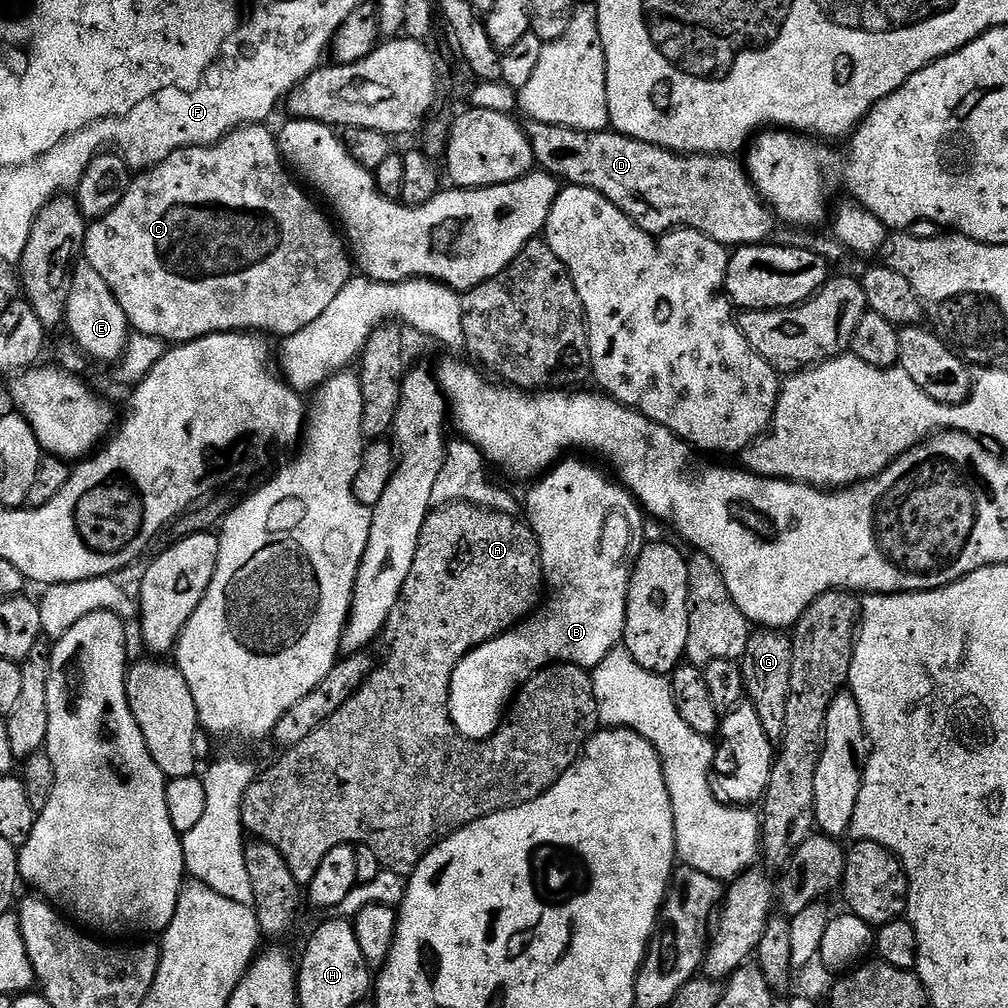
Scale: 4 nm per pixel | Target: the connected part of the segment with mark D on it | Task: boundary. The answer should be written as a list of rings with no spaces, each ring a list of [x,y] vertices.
[[[528,120],[523,129],[532,147],[532,159],[543,171],[565,185],[589,188],[602,194],[651,236],[657,237],[677,228],[692,228],[714,242],[735,250],[745,244],[765,243],[778,225],[777,217],[753,184],[747,167],[741,161],[739,164],[735,155],[681,154],[659,148],[650,142],[638,142],[620,132],[587,132],[537,120]]]

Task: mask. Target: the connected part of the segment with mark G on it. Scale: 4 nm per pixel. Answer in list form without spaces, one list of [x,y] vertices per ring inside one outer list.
[[[757,629],[747,642],[746,654],[741,656],[740,665],[747,699],[755,707],[761,719],[762,730],[774,742],[779,742],[786,728],[787,699],[790,694],[793,646],[791,637],[777,629]]]

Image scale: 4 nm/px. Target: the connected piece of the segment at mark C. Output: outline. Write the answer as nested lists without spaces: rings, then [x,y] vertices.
[[[263,123],[247,124],[236,128],[216,144],[194,145],[192,148],[174,150],[164,161],[141,171],[126,190],[122,202],[118,202],[118,206],[114,206],[110,214],[89,223],[88,233],[84,239],[83,259],[90,266],[94,266],[94,270],[98,270],[102,278],[106,278],[106,286],[110,286],[118,306],[122,306],[129,325],[141,336],[154,336],[165,342],[186,344],[189,340],[213,336],[215,332],[249,334],[273,332],[274,335],[280,336],[279,338],[298,334],[298,330],[310,326],[310,322],[314,322],[314,318],[323,314],[330,307],[330,302],[338,298],[342,286],[346,286],[346,282],[354,275],[354,260],[346,247],[345,237],[338,231],[337,225],[333,221],[333,225],[328,221],[329,213],[327,211],[324,213],[292,181],[291,175],[293,176],[293,173],[280,153],[279,139]]]

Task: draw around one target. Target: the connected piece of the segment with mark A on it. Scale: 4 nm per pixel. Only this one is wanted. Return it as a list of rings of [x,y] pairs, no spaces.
[[[455,503],[433,507],[424,519],[420,545],[414,554],[414,564],[410,566],[410,574],[400,591],[400,601],[394,606],[390,618],[384,624],[382,633],[383,639],[388,639],[388,653],[384,661],[379,661],[378,666],[373,667],[364,685],[355,692],[347,702],[322,726],[318,726],[310,734],[310,738],[302,738],[298,746],[287,749],[284,756],[277,764],[269,766],[265,772],[261,771],[252,785],[246,790],[246,798],[242,802],[242,822],[245,833],[251,834],[255,839],[264,840],[273,844],[286,858],[286,864],[290,866],[290,874],[294,874],[296,883],[307,886],[318,874],[326,854],[338,846],[347,844],[366,845],[377,855],[381,869],[407,878],[417,868],[421,858],[432,849],[439,840],[477,821],[478,818],[486,818],[495,812],[501,812],[507,808],[517,808],[519,804],[530,802],[538,798],[546,790],[570,770],[572,763],[583,753],[588,739],[596,735],[601,727],[600,715],[598,714],[598,702],[594,698],[594,686],[587,668],[579,668],[576,664],[549,664],[548,667],[536,673],[531,680],[524,683],[524,687],[516,693],[510,707],[506,712],[506,719],[501,723],[500,729],[488,740],[471,740],[466,738],[455,726],[448,713],[448,691],[454,670],[458,662],[471,648],[476,648],[486,641],[492,640],[495,636],[502,635],[509,628],[528,619],[536,611],[546,592],[546,577],[540,547],[532,529],[528,527],[523,519],[515,515],[497,512],[491,508],[482,508],[479,504]]]

